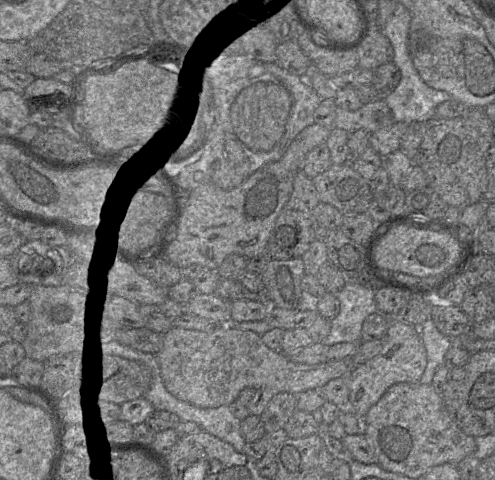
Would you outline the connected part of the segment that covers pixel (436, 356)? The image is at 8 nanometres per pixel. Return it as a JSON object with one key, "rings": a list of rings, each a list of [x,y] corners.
{"rings":[[[431,319],[419,327],[426,350],[427,364],[419,383],[431,384],[437,369],[444,365],[444,357],[453,345],[453,340],[442,334]]]}

